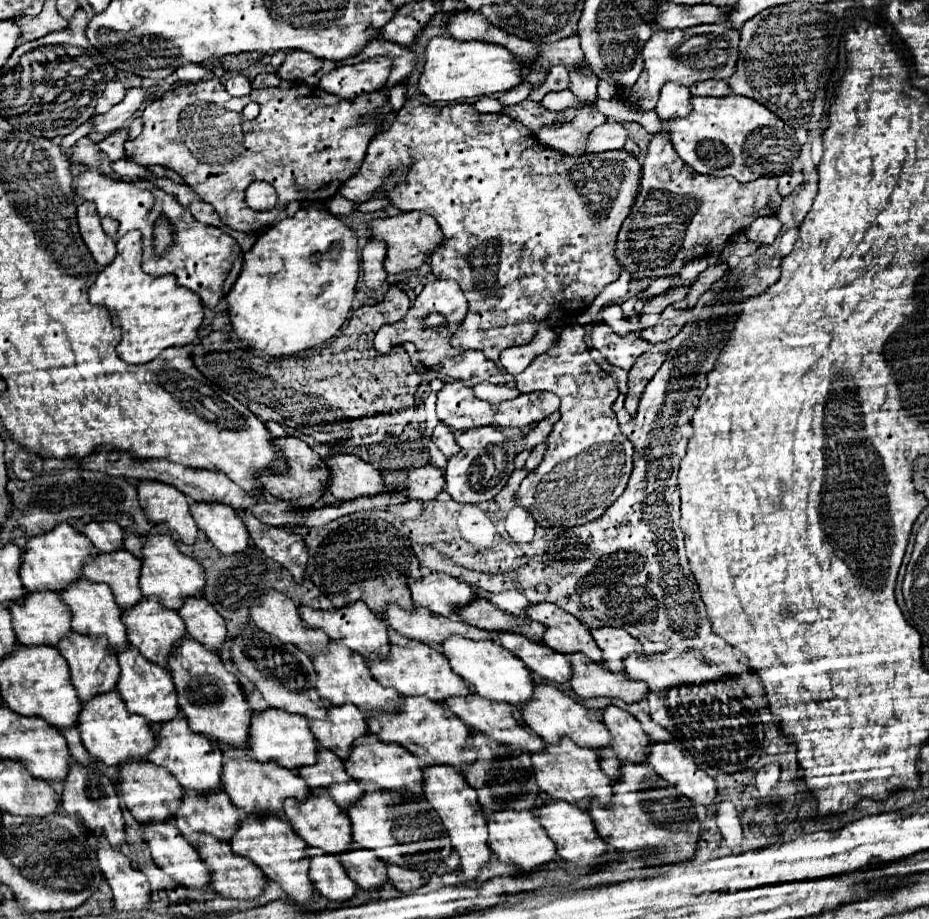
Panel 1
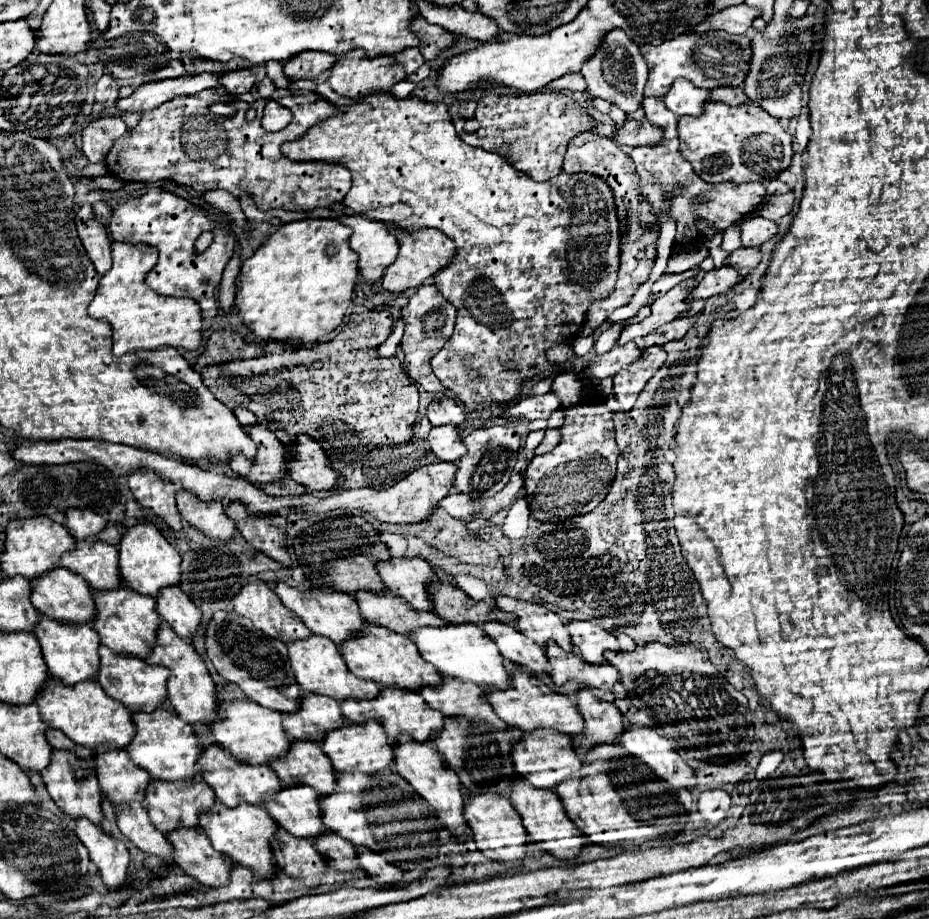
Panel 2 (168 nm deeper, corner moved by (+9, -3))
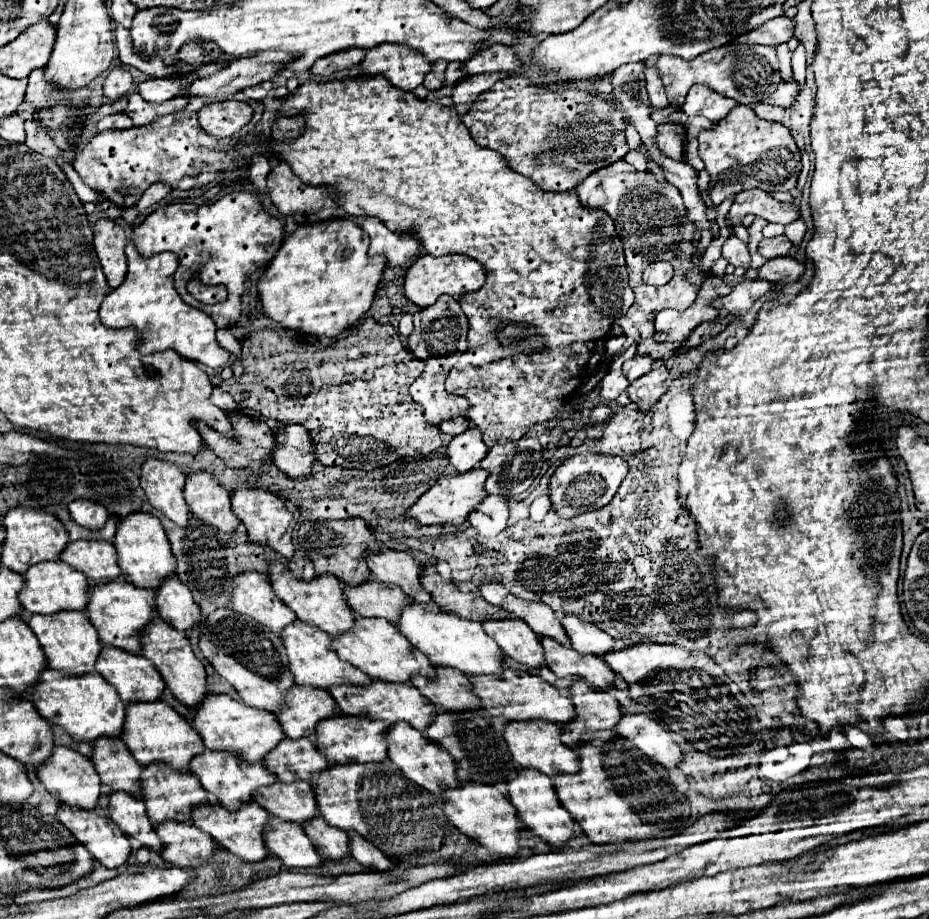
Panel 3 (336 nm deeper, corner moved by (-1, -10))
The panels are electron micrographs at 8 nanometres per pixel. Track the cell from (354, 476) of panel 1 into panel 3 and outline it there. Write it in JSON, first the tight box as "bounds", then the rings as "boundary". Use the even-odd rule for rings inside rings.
{"bounds":[274,424,316,478],"boundary":[[[284,424],[276,432],[274,464],[290,478],[310,478],[316,462],[316,444],[300,424]]]}

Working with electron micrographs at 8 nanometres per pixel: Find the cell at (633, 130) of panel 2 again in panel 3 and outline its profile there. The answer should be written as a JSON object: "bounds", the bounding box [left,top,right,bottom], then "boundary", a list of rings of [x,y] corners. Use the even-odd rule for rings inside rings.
{"bounds":[654,124,686,160],"boundary":[[[660,124],[654,136],[660,152],[672,160],[682,160],[684,156],[684,138],[686,130],[682,124]]]}

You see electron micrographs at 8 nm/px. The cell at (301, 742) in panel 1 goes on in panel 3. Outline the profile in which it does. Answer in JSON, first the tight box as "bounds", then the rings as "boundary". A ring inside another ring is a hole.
{"bounds":[194,694,284,764],"boundary":[[[208,694],[204,698],[204,704],[200,704],[196,716],[194,716],[194,728],[206,740],[208,750],[226,750],[248,764],[262,762],[264,756],[278,746],[278,742],[284,738],[282,726],[276,720],[276,716],[268,710],[258,710],[252,706],[246,706],[242,702],[232,700],[226,694]]]}

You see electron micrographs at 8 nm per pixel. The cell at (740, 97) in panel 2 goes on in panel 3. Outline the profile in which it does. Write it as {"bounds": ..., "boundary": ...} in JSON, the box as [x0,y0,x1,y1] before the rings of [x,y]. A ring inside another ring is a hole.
{"bounds":[752,102,784,122],"boundary":[[[764,102],[754,104],[752,110],[754,110],[756,116],[760,116],[760,118],[766,118],[766,120],[778,120],[778,122],[782,120],[782,114],[784,114],[782,108],[778,108],[778,106],[770,106],[770,104],[764,104]]]}

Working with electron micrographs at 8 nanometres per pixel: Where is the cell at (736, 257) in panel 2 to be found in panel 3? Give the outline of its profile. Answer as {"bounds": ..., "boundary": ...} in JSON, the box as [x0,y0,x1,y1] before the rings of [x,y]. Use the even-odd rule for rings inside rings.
{"bounds":[758,256,804,282],"boundary":[[[786,256],[786,258],[766,260],[758,268],[758,278],[768,280],[768,282],[794,282],[798,280],[802,272],[804,272],[804,266],[798,260]]]}

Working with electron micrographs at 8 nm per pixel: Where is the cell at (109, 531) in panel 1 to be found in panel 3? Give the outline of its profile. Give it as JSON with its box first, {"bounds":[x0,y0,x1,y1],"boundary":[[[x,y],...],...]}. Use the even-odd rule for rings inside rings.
{"bounds":[68,500,108,530],"boundary":[[[74,500],[74,504],[70,504],[68,510],[74,522],[88,530],[102,530],[108,520],[106,508],[102,508],[100,504],[90,504],[88,500]]]}

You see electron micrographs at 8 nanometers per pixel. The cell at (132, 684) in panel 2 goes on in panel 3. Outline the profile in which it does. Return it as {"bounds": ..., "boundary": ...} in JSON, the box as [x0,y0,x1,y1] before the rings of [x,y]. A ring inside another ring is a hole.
{"bounds":[96,646,166,704],"boundary":[[[104,646],[96,660],[96,672],[116,688],[124,704],[154,702],[166,688],[162,676],[154,664],[150,664],[150,660],[122,652],[120,648]]]}

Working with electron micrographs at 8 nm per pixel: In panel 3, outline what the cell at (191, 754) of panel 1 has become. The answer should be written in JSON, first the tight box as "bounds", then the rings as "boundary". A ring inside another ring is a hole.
{"bounds":[124,700,206,772],"boundary":[[[158,700],[151,704],[128,704],[126,706],[126,736],[124,744],[130,748],[134,760],[142,766],[168,764],[174,770],[190,772],[190,760],[206,750],[200,734],[182,718],[172,706]]]}

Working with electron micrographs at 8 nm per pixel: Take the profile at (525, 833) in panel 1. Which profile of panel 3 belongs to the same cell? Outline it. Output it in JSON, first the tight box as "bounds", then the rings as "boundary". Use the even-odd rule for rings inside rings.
{"bounds":[444,782,520,856],"boundary":[[[466,782],[454,788],[454,792],[446,792],[446,804],[444,812],[448,820],[468,838],[476,840],[482,848],[486,848],[492,854],[498,856],[516,856],[518,854],[518,844],[520,844],[520,826],[518,826],[518,816],[514,812],[514,806],[510,800],[500,794],[494,786],[488,784],[476,784],[476,782]]]}

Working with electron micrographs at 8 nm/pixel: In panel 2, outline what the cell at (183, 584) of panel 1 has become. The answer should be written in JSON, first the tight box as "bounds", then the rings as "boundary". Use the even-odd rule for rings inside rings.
{"bounds":[118,523,180,597],"boundary":[[[138,523],[134,527],[126,527],[120,535],[118,555],[122,583],[138,593],[158,597],[158,591],[162,587],[178,585],[180,581],[180,555],[152,523]]]}

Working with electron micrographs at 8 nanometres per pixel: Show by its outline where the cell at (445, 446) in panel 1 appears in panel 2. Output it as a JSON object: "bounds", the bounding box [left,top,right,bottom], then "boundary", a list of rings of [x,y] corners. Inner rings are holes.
{"bounds":[428,425,468,463],"boundary":[[[450,425],[450,427],[432,427],[428,443],[430,443],[432,453],[440,461],[454,463],[468,451],[468,449],[464,449],[460,429],[456,429],[454,425]]]}

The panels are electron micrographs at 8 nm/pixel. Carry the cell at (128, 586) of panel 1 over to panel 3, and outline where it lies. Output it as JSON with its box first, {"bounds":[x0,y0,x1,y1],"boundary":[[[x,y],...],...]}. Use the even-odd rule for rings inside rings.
{"bounds":[60,540,122,584],"boundary":[[[104,540],[70,542],[66,546],[66,552],[62,552],[60,560],[84,572],[92,584],[110,582],[122,574],[114,544],[104,542]]]}

